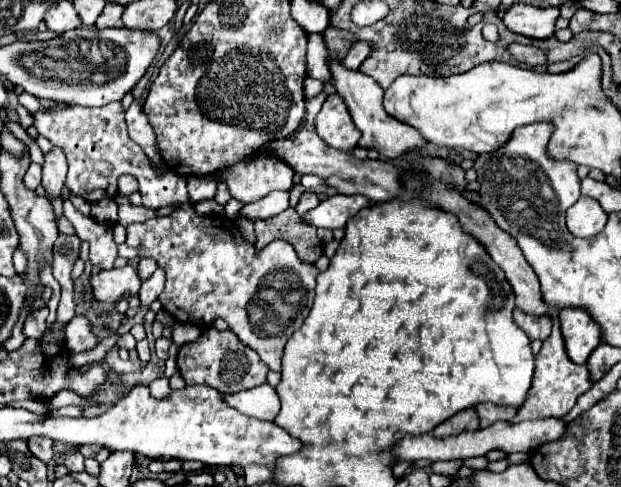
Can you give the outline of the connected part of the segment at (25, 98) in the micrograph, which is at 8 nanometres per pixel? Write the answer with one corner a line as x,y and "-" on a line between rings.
25,91
19,95
19,103
21,103
21,105
23,105
23,107
29,111
29,113
35,113
35,111
43,109
43,107
41,107
41,103
37,101
37,97
33,97
33,95
25,93

